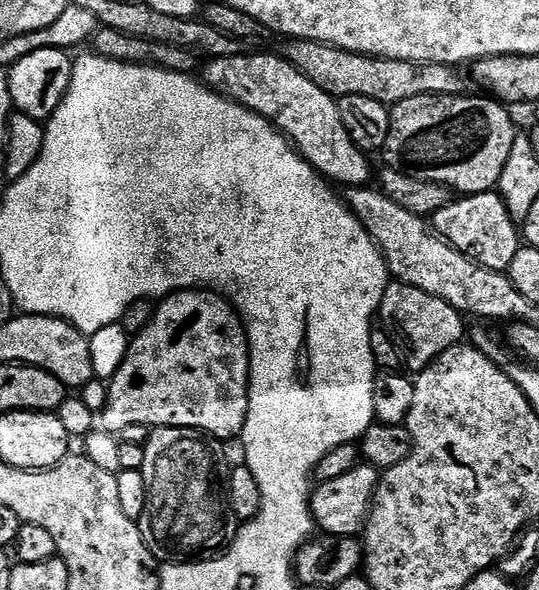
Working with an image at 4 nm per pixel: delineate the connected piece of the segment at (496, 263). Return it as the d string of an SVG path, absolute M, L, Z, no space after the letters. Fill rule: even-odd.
M495 191L456 198L433 216L433 230L449 245L453 245L474 263L494 271L506 272L517 257L521 246L521 231L509 217L503 198Z

